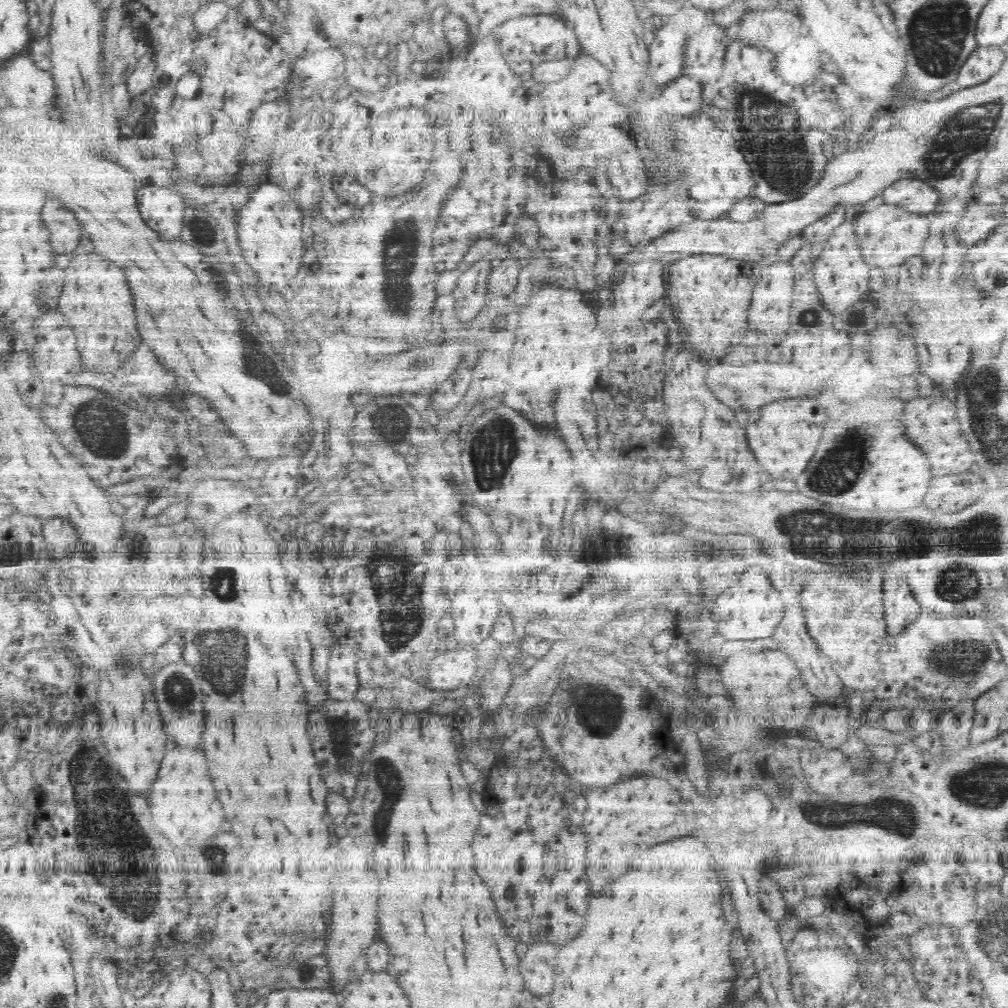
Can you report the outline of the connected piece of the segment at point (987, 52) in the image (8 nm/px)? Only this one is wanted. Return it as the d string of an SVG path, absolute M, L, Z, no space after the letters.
M977 47L963 63L956 81L962 89L967 89L986 82L996 74L1007 58L1007 47Z

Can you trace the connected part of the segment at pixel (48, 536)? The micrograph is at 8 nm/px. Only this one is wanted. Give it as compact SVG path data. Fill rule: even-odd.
M48 517L41 521L44 547L54 550L61 558L69 559L80 541L74 526L56 517Z

